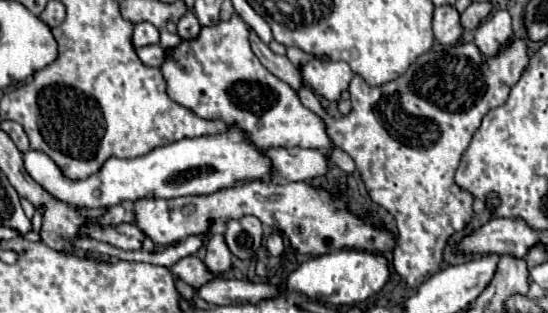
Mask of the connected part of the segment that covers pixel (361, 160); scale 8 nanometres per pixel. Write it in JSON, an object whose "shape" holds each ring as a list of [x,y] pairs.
{"shape":[[[513,37],[493,57],[487,55],[481,57],[481,51],[477,49],[475,43],[431,49],[419,55],[403,75],[385,85],[371,87],[361,77],[355,75],[349,83],[351,111],[349,115],[339,119],[323,111],[321,103],[317,101],[317,97],[309,87],[303,87],[297,93],[301,103],[325,123],[325,131],[331,143],[341,147],[355,161],[357,171],[361,173],[365,189],[371,195],[371,199],[377,205],[385,207],[395,217],[399,239],[393,251],[393,267],[409,289],[419,287],[439,271],[443,261],[441,253],[447,239],[471,221],[473,197],[455,185],[453,175],[459,167],[463,151],[469,147],[471,137],[479,129],[481,119],[487,115],[487,111],[507,101],[511,85],[519,81],[527,63],[529,63],[527,43],[521,37]]]}

